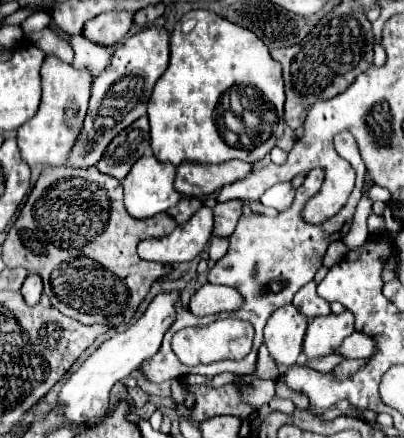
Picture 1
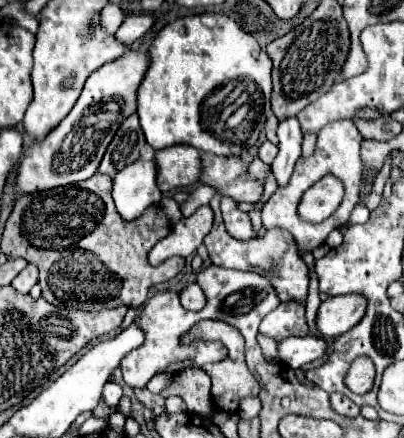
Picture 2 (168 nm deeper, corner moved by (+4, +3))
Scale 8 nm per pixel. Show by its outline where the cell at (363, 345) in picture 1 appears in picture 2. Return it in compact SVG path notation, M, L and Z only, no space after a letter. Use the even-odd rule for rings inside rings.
M285 338L277 344L279 358L291 368L301 368L303 364L313 362L315 358L325 358L327 342L321 338Z

